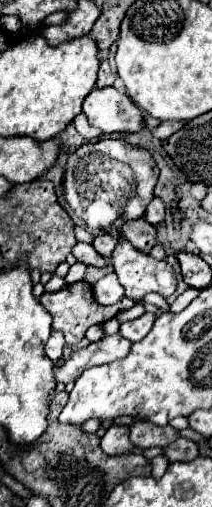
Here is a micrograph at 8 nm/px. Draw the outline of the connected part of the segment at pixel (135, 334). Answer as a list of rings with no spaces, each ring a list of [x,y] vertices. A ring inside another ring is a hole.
[[[145,312],[145,314],[143,314],[143,316],[139,316],[137,320],[131,320],[131,322],[125,322],[125,324],[121,324],[121,330],[119,330],[119,334],[121,334],[123,338],[131,340],[131,342],[143,340],[143,338],[149,334],[149,330],[151,330],[153,322],[155,322],[155,314],[149,314],[149,312]]]

